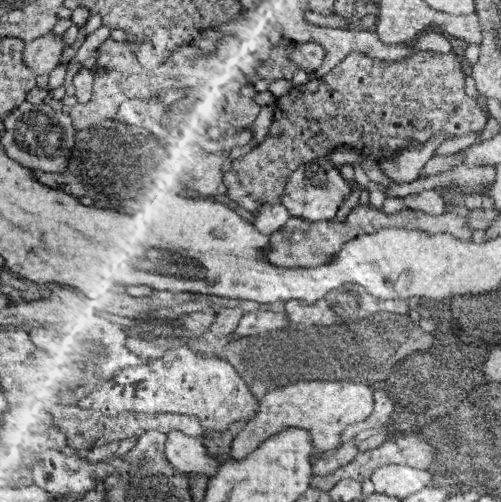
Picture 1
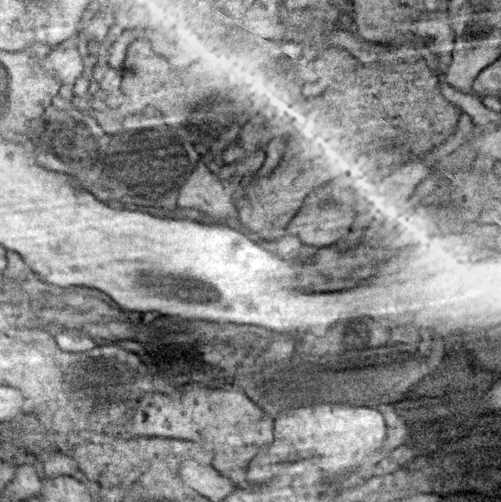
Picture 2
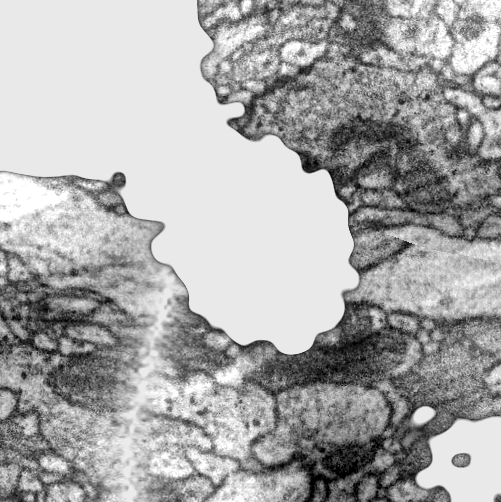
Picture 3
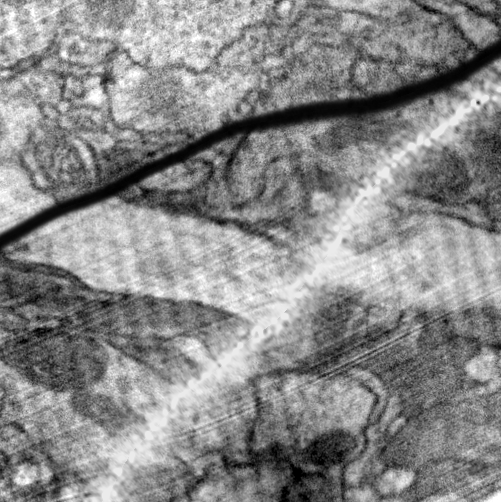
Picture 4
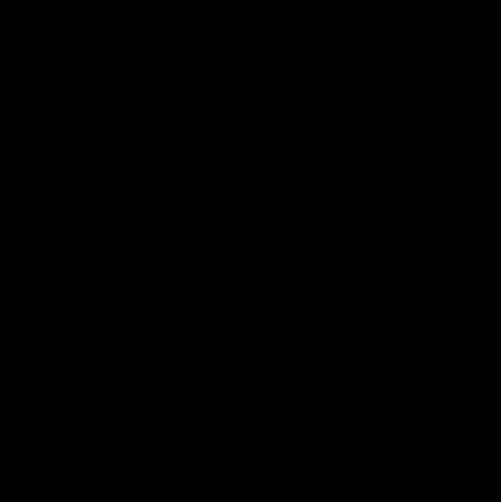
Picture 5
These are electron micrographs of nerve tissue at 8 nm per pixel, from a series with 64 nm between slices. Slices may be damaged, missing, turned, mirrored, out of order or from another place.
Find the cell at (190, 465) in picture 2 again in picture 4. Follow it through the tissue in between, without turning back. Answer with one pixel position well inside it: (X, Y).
(198, 463)

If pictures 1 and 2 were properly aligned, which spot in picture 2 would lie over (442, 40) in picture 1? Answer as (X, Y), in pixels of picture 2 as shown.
(416, 38)

